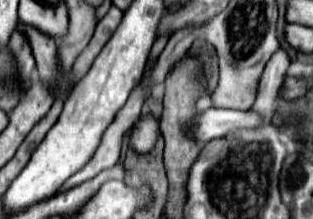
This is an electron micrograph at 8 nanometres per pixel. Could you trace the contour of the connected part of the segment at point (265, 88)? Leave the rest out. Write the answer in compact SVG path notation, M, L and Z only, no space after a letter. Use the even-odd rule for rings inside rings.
M278 50L264 68L256 102L250 108L256 114L262 114L262 118L270 118L270 114L274 114L274 110L276 110L278 90L282 88L282 78L286 76L288 64L290 64L288 54L284 50Z

